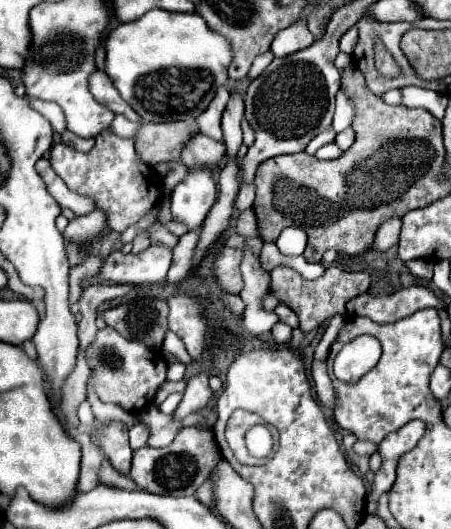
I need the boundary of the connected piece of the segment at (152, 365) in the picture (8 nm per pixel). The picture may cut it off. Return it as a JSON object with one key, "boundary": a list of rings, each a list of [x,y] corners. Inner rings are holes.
{"boundary":[[[106,326],[96,332],[94,342],[86,348],[86,358],[90,364],[90,376],[94,382],[94,392],[102,402],[118,404],[128,412],[138,412],[154,400],[156,390],[166,380],[164,358],[150,350],[138,340],[128,340],[120,336],[114,328]]]}

